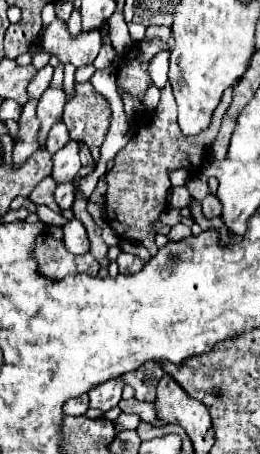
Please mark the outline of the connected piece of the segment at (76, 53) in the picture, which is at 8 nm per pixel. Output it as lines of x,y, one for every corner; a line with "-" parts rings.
55,19
43,33
39,41
41,51
47,51
61,59
61,63
73,63
75,67
83,67
95,61
101,49
101,35
99,31
93,33
79,33
71,37
67,31
67,23

